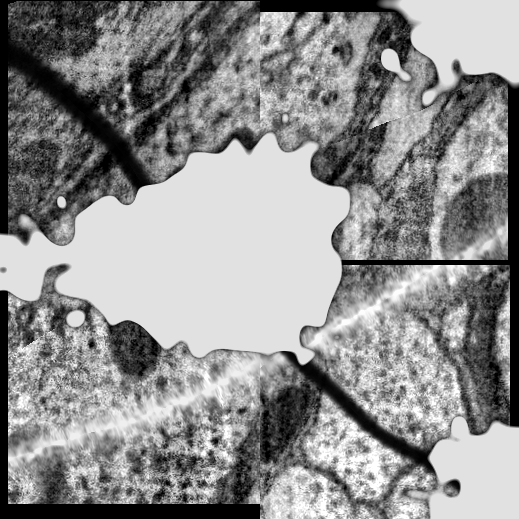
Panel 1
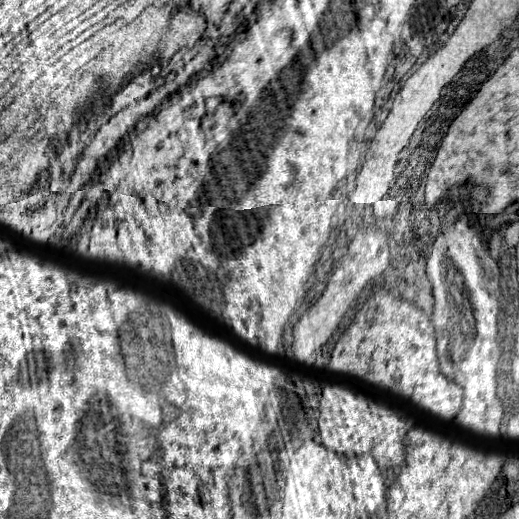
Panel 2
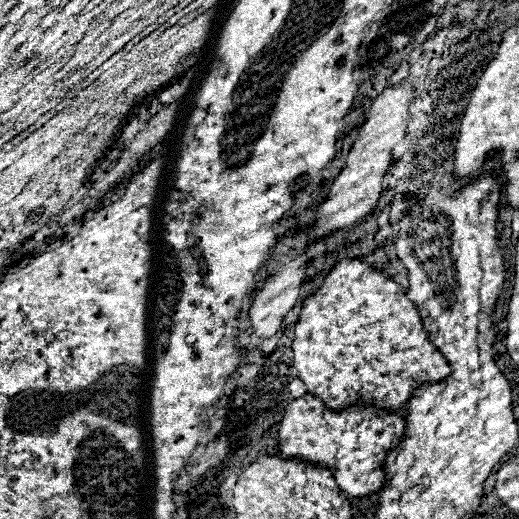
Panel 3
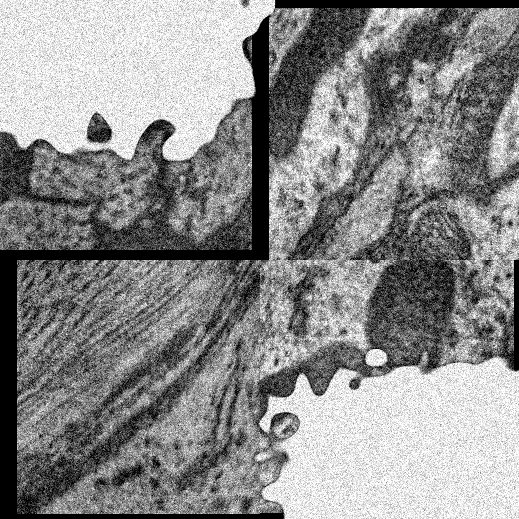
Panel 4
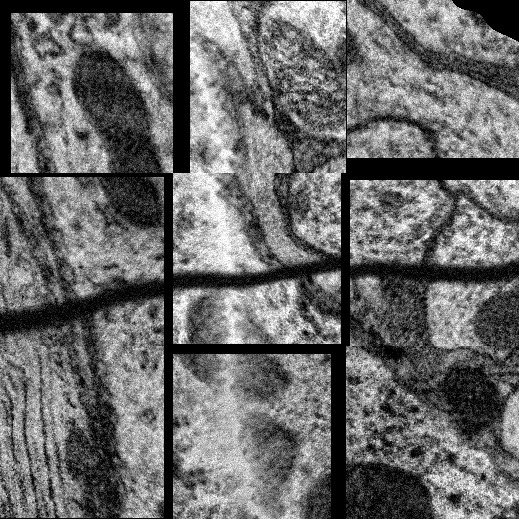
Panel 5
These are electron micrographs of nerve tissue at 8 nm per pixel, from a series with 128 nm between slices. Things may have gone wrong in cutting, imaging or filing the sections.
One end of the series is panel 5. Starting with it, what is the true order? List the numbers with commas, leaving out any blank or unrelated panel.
5, 4, 3, 2, 1

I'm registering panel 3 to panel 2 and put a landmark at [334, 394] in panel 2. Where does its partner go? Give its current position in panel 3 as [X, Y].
[293, 412]

